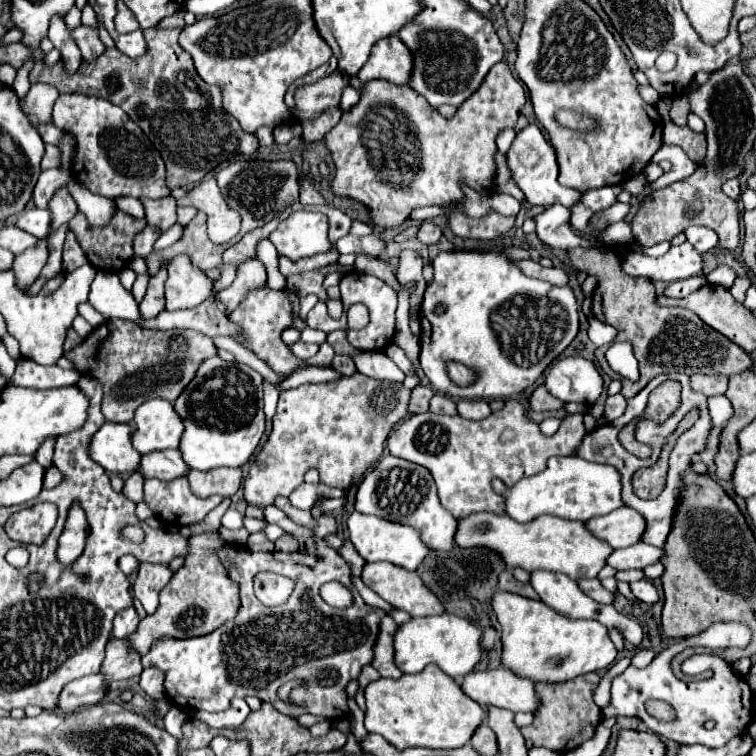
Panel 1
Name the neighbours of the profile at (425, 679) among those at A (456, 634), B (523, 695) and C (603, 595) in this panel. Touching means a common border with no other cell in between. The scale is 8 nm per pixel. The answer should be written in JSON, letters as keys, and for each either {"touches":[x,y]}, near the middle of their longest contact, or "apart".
{"A":{"touches":[432,664]},"B":{"touches":[470,697]},"C":"apart"}

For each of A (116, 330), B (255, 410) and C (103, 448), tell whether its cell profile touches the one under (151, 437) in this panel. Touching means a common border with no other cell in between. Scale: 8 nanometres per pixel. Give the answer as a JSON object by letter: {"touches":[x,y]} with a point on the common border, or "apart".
{"A":{"touches":[149,399]},"B":{"touches":[179,420]},"C":{"touches":[130,441]}}

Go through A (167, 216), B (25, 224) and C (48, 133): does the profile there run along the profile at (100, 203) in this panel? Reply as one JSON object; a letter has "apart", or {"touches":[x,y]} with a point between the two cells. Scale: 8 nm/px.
{"A":"apart","B":"apart","C":"apart"}

